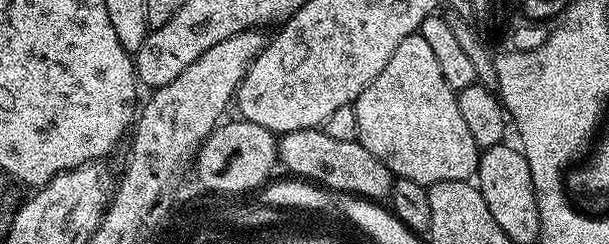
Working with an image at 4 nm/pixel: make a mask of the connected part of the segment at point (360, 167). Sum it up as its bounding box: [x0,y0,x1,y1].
[278,128,394,199]

